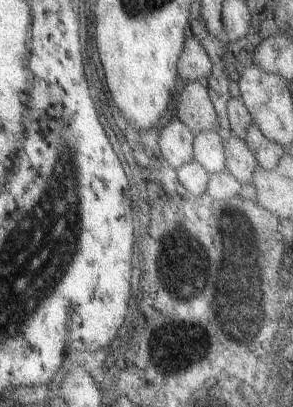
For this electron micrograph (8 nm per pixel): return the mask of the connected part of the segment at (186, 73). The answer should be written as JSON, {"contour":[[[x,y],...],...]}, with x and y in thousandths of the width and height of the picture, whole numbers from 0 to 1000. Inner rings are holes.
{"contour":[[[631,93],[628,103],[601,157],[611,192],[628,201],[679,197],[679,192],[703,194],[717,179],[717,147],[700,123],[686,118],[669,93]]]}

